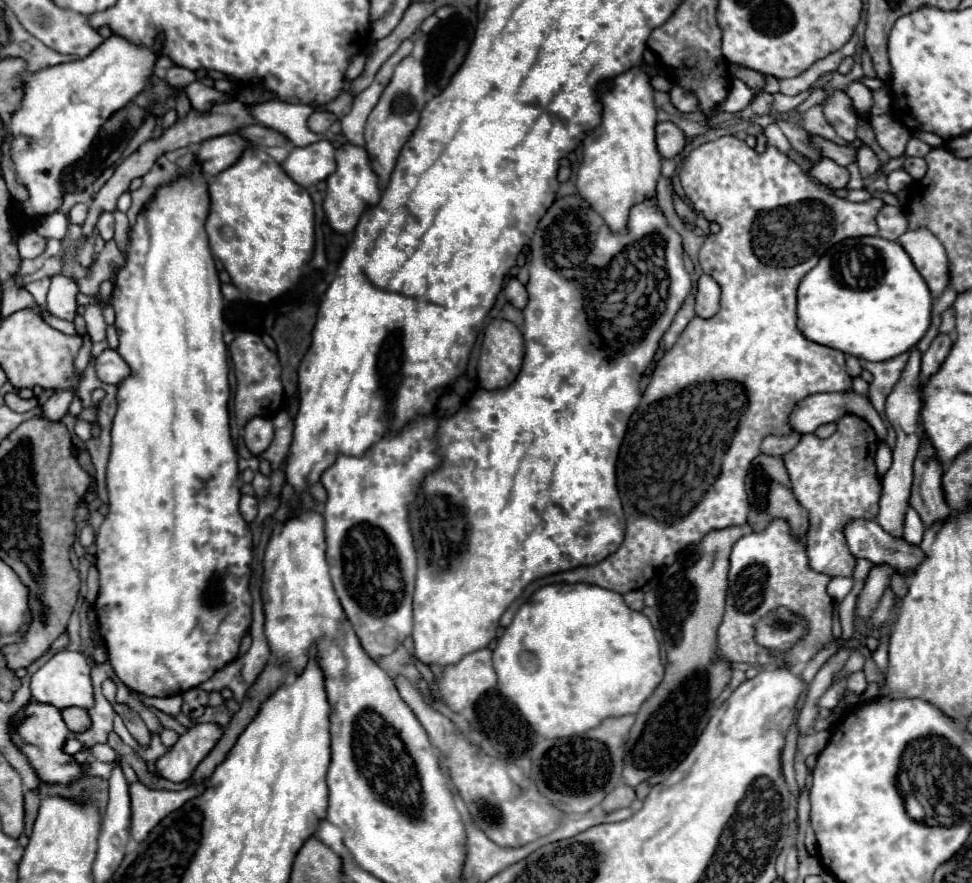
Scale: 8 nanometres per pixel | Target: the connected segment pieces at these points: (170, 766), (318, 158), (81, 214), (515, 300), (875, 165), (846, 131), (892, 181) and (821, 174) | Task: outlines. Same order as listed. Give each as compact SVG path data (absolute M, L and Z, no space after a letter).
M213 722L193 724L185 734L179 736L177 744L159 758L157 774L171 782L185 782L191 778L197 764L213 750L217 740L223 736L223 728Z
M319 140L309 146L293 146L289 156L281 162L285 174L297 184L309 188L336 170L336 148L329 140Z
M75 204L69 212L69 222L71 224L83 224L87 218L87 206L85 204Z
M517 278L507 280L507 284L503 286L503 294L505 294L507 302L519 310L523 310L523 304L527 304L527 290Z
M861 146L859 152L857 152L857 166L859 166L861 176L867 178L867 176L879 172L881 162L879 162L879 158L875 156L875 152L869 146Z
M833 90L827 100L823 100L823 116L825 120L833 126L833 130L847 140L849 144L857 138L855 130L857 130L857 112L853 110L851 98L841 92L841 90Z
M898 169L891 172L887 177L888 192L897 193L900 190L907 190L911 184L911 176L903 169Z
M821 158L821 162L813 166L811 174L813 174L821 184L825 184L827 188L833 188L833 190L845 188L847 182L849 182L849 172L847 172L847 168L835 164L833 160L827 160L827 158Z

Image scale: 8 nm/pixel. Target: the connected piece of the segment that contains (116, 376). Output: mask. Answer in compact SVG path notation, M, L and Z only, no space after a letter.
M107 348L99 356L95 356L95 372L97 372L97 378L105 384L119 384L119 380L127 378L131 370L115 350Z

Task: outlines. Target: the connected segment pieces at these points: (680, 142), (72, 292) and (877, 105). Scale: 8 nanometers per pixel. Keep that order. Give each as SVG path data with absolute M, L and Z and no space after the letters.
M661 122L655 126L657 150L663 158L677 156L685 146L685 134L673 122Z
M57 274L51 278L51 288L49 288L45 310L49 310L51 314L63 320L73 322L77 314L77 294L79 294L77 280L73 276Z
M886 89L873 91L874 105L870 110L872 116L881 115L891 109L892 99Z

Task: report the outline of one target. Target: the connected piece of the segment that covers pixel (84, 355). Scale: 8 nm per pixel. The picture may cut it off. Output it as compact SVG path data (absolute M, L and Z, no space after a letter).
M85 334L83 336L83 346L81 346L81 350L79 350L77 358L75 358L75 374L81 374L85 370L85 366L89 364L89 360L91 360L91 340Z

